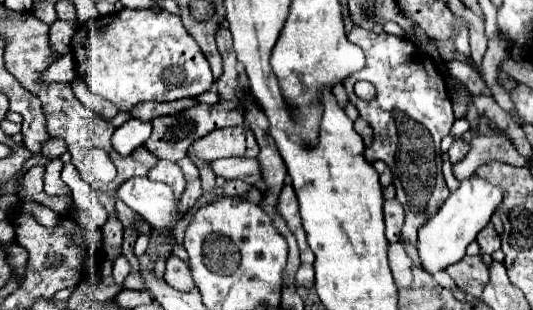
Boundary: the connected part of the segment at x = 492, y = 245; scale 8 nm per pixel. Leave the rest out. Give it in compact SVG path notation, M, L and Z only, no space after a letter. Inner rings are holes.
M488 224L488 226L478 234L476 242L480 244L480 254L492 254L492 252L496 252L496 250L500 248L500 238L498 238L498 234L496 234L496 230L494 230L492 224Z

